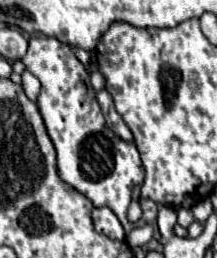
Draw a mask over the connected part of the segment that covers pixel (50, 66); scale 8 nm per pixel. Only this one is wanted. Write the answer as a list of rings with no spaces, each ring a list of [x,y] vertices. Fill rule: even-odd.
[[[31,37],[29,39],[29,51],[25,53],[25,57],[21,59],[27,67],[27,71],[31,71],[39,81],[41,81],[41,93],[37,99],[37,107],[39,113],[43,117],[45,129],[49,139],[53,141],[53,147],[57,151],[57,171],[59,177],[69,183],[73,189],[77,189],[79,193],[87,195],[87,199],[93,203],[93,207],[109,207],[113,209],[113,213],[119,217],[125,233],[129,235],[135,227],[139,225],[147,225],[155,221],[157,211],[149,211],[149,215],[143,215],[143,219],[137,225],[131,225],[127,221],[127,207],[131,203],[131,191],[135,185],[143,183],[143,163],[139,157],[139,151],[135,147],[135,143],[131,141],[123,141],[119,135],[115,135],[107,125],[105,125],[105,117],[101,113],[101,107],[95,99],[95,89],[91,87],[91,79],[87,69],[77,61],[73,49],[53,37]]]

